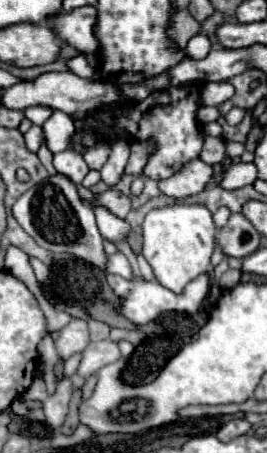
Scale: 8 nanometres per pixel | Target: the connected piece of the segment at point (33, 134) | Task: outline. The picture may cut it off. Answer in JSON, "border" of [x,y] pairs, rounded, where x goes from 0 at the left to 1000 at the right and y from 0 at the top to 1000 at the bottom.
{"border":[[[120,276],[112,280],[112,289],[90,298],[97,302],[97,320],[112,325],[112,333],[142,333],[142,325],[150,325],[150,285],[157,280],[142,280],[142,276]]]}

